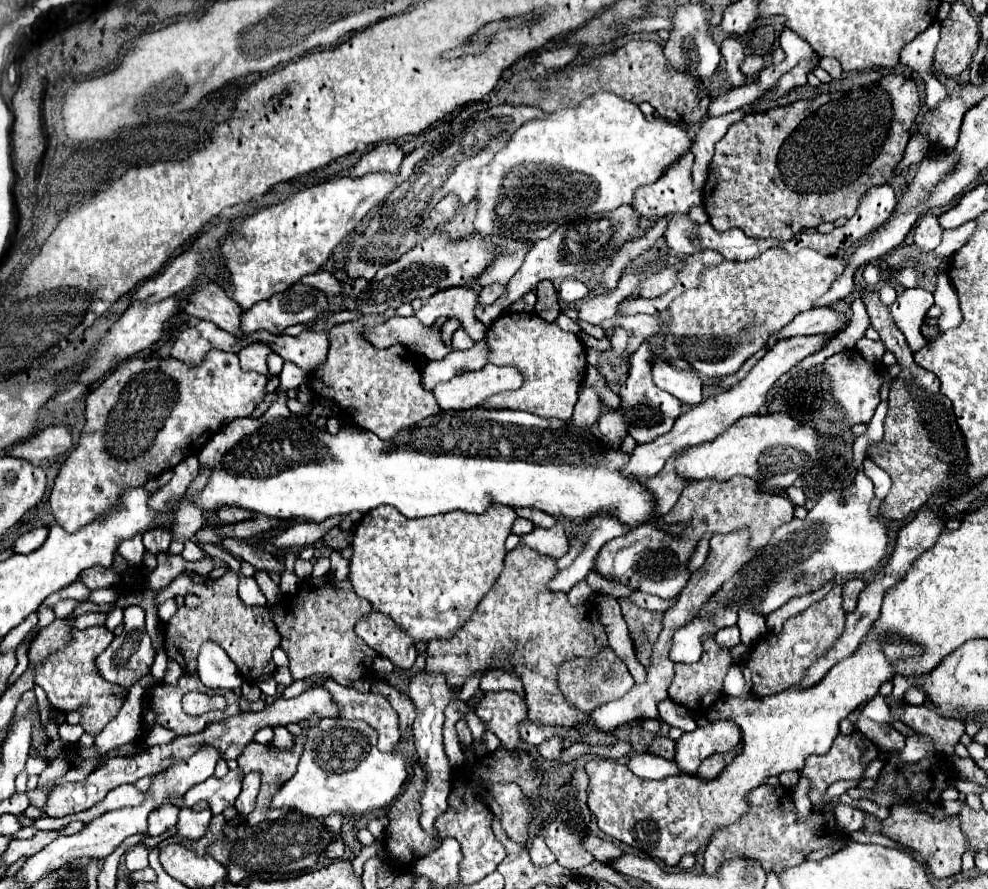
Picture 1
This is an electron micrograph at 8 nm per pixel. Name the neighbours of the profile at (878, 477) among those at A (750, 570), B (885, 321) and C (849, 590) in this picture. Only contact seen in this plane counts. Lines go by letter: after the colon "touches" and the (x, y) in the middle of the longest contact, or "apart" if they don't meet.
A: touches (873, 490)
B: touches (887, 475)
C: apart

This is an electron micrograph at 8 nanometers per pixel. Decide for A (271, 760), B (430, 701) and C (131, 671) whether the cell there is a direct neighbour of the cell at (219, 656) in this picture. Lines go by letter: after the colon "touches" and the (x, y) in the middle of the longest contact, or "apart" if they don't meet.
A: apart
B: apart
C: apart

